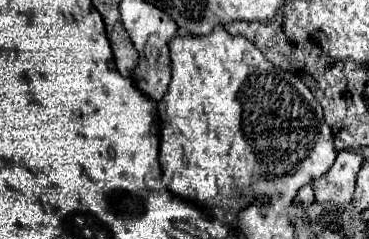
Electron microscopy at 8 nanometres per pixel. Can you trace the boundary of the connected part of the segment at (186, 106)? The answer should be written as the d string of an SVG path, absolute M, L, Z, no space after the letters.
M217 25L209 35L187 35L187 37L175 35L169 41L169 59L171 59L171 83L169 83L167 93L163 95L163 99L157 105L159 121L161 121L161 147L159 147L159 161L161 161L161 171L163 171L161 189L169 189L173 195L177 195L181 199L199 203L213 217L221 219L223 223L231 223L231 221L237 221L237 213L245 205L255 203L257 197L263 197L263 201L267 201L271 195L279 193L281 195L279 207L287 207L295 199L295 195L301 187L309 185L313 179L327 173L331 169L331 165L335 163L337 149L333 143L335 141L333 131L325 123L323 109L317 103L317 99L313 97L313 93L309 91L309 87L297 75L283 71L281 67L275 67L271 61L267 61L263 57L263 53L253 43L249 43L243 35L229 35L223 25Z

